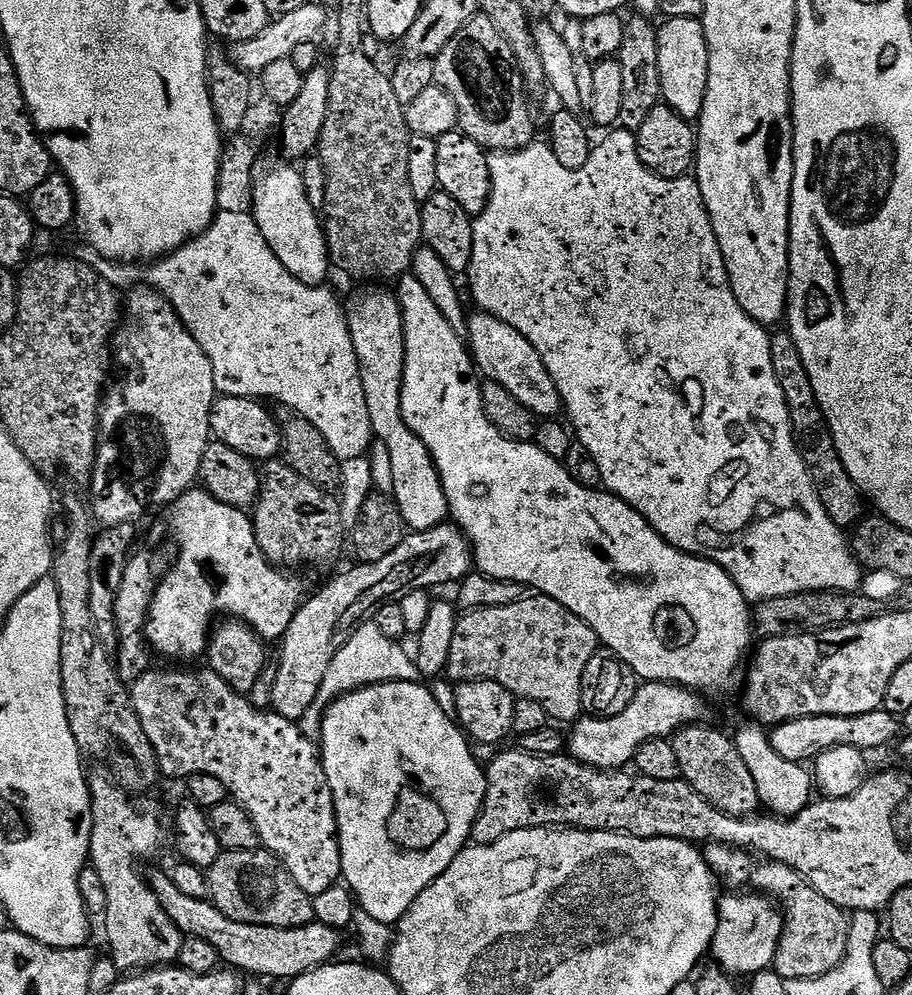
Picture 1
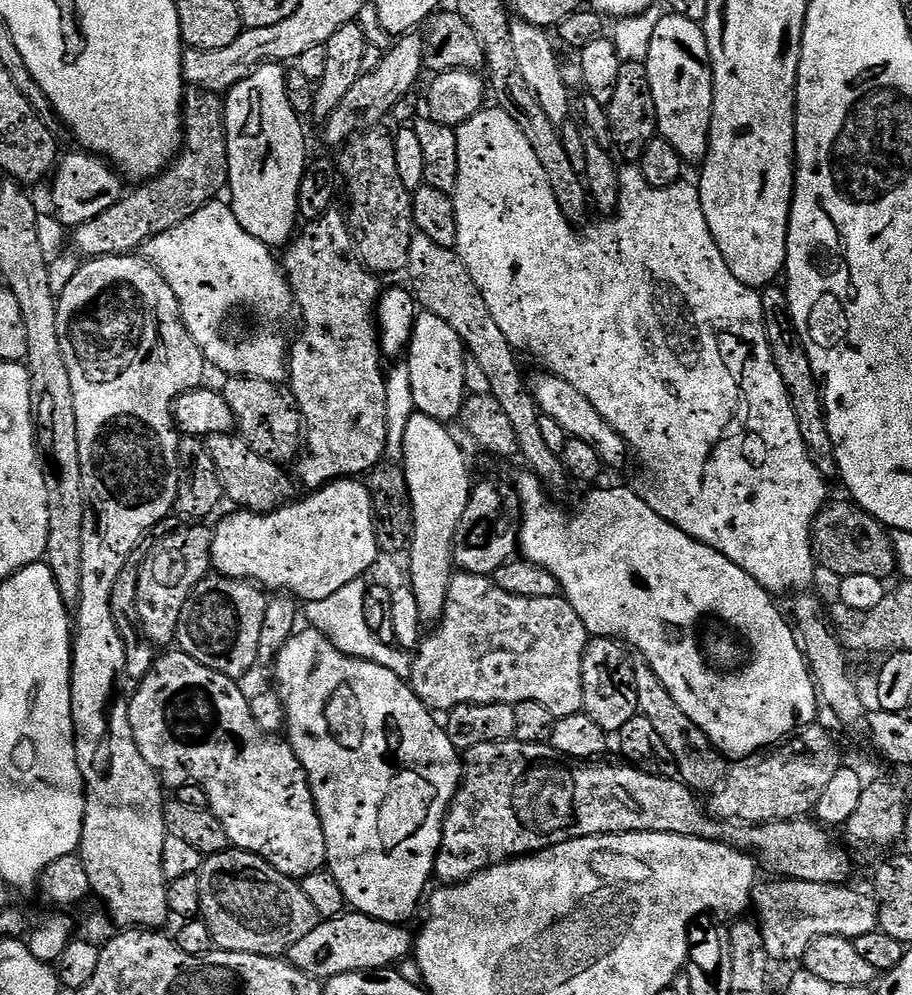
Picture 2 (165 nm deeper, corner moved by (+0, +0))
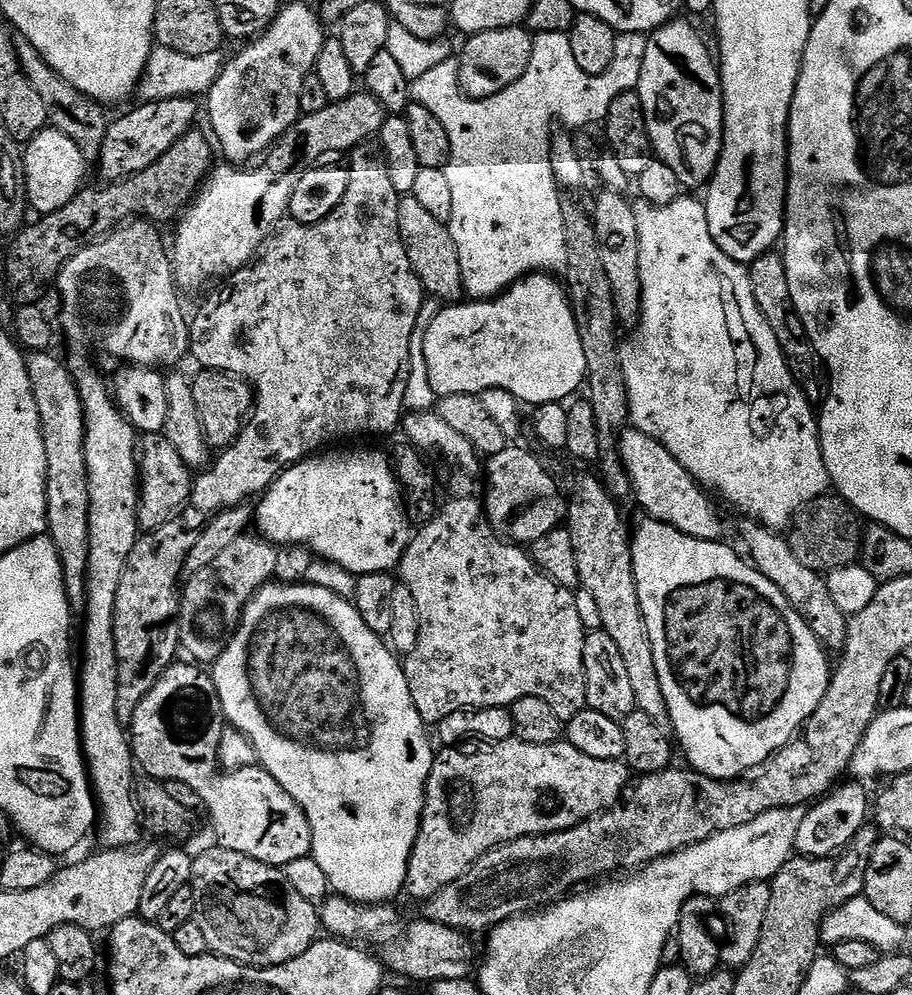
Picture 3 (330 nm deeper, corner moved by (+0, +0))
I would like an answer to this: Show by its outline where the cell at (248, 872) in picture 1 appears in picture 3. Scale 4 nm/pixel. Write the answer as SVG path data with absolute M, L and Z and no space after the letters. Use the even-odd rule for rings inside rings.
M219 846L211 847L206 849L200 857L197 855L193 859L192 878L190 881L190 887L194 894L194 902L196 903L194 919L198 926L202 926L202 935L206 938L208 952L227 960L244 964L247 968L273 968L274 966L282 966L286 962L290 962L294 958L306 954L306 950L310 950L310 946L318 939L322 932L320 913L317 905L311 904L306 898L302 898L302 894L298 894L298 890L294 890L294 886L290 886L290 882L285 878L281 869L271 868L268 864L258 862L254 858L246 858L246 854L238 854L234 850L226 850Z

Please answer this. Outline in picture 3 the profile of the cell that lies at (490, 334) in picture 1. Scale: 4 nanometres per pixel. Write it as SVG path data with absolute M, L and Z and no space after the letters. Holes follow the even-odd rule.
M628 426L618 437L618 451L632 484L634 500L640 503L645 517L662 522L690 538L719 541L723 537L720 535L724 528L708 501L709 493L696 483L695 478L682 466L682 462L678 462L678 458L674 458L674 454L670 454L670 450L662 446L662 442L642 434L642 430Z

